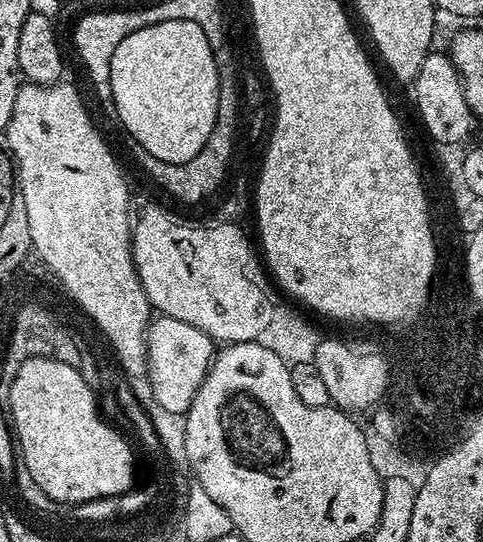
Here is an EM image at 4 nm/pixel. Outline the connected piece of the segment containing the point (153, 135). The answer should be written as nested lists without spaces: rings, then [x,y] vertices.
[[[194,21],[156,22],[136,30],[136,34],[128,34],[128,38],[116,46],[110,67],[112,107],[142,152],[160,158],[160,162],[183,164],[204,150],[204,142],[208,142],[217,118],[218,66],[219,61],[208,46],[204,32]]]

